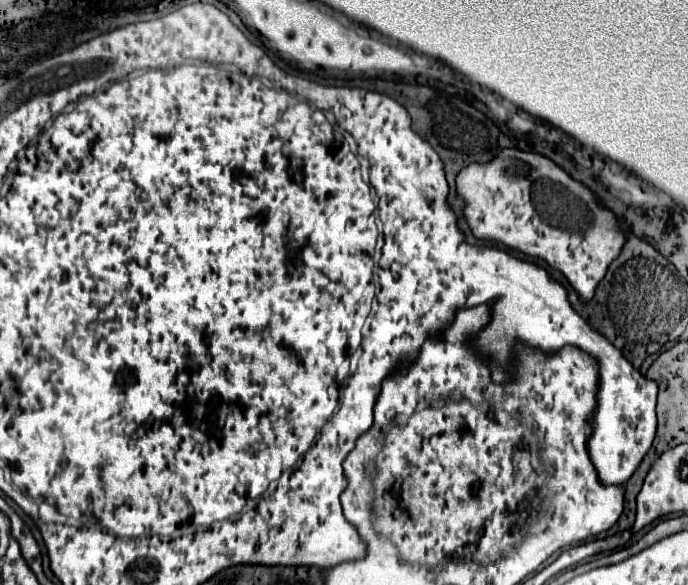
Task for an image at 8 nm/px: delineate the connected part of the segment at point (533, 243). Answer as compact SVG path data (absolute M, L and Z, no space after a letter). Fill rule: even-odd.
M502 150L488 164L470 164L456 178L458 194L466 200L466 220L476 238L496 240L522 254L546 260L560 270L582 300L590 300L610 262L620 254L624 236L616 216L604 210L594 194L572 180L552 160L522 152Z

